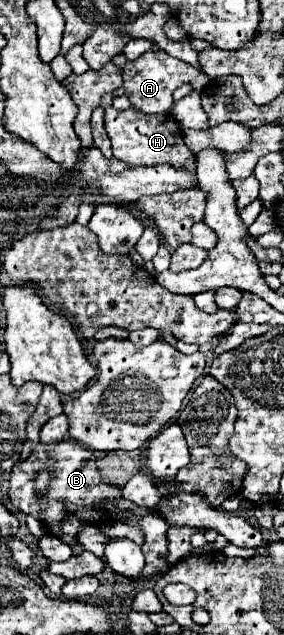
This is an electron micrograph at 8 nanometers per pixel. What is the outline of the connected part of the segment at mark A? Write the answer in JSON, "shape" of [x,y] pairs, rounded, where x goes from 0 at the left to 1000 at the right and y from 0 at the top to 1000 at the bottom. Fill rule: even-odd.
{"shape":[[[521,79],[500,88],[486,88],[465,98],[444,98],[437,104],[437,142],[444,151],[465,164],[465,170],[507,176],[507,180],[599,180],[606,176],[606,148],[627,135],[669,129],[683,135],[683,142],[711,142],[732,132],[732,120],[718,120],[704,110],[690,110],[683,104],[606,91],[599,85],[585,85],[577,79]]]}

